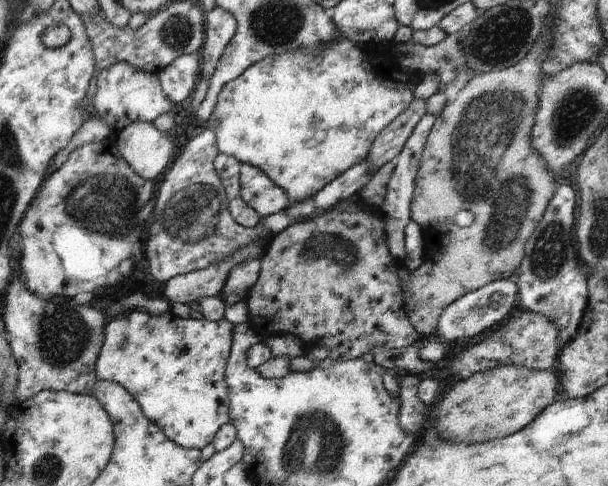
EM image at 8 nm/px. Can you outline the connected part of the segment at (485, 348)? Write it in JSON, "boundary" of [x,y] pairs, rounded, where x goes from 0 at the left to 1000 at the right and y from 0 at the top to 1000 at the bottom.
{"boundary":[[[859,638],[857,646],[842,650],[834,667],[808,683],[798,700],[791,700],[776,716],[755,724],[742,745],[737,745],[737,759],[745,770],[755,770],[762,761],[781,770],[824,757],[824,753],[857,753],[857,757],[867,755],[870,761],[896,765],[913,759],[921,728],[919,716],[923,708],[916,695],[913,667],[900,650],[890,650],[873,638]]]}

